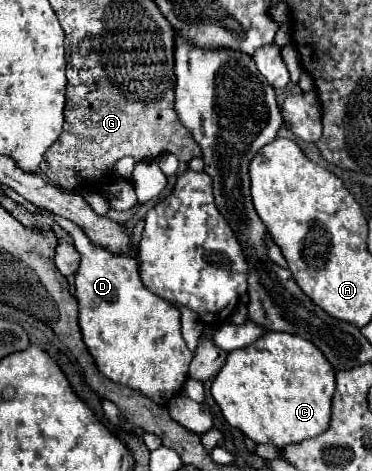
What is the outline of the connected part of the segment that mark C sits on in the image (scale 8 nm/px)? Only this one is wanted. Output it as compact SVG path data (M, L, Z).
M265 331L255 343L231 351L211 383L225 421L255 443L285 447L317 437L329 427L335 373L323 353L291 333Z

